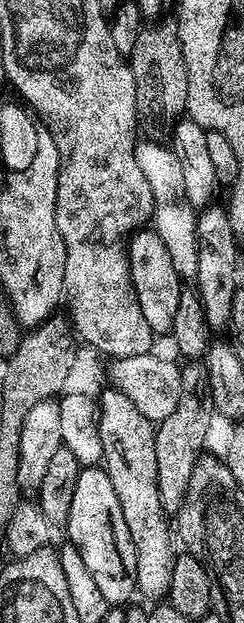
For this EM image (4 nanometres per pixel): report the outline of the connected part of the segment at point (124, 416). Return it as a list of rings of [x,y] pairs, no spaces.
[[[108,387],[99,396],[98,423],[103,447],[102,467],[107,469],[109,482],[113,482],[113,491],[117,493],[117,502],[121,502],[121,514],[125,514],[125,526],[129,526],[129,534],[133,538],[133,546],[137,554],[137,582],[135,587],[138,595],[148,596],[151,602],[159,602],[166,597],[169,590],[169,582],[173,582],[173,566],[177,549],[171,545],[173,540],[173,528],[167,525],[169,514],[161,504],[161,494],[157,486],[157,446],[155,445],[156,425],[125,394],[121,394],[116,388]]]

